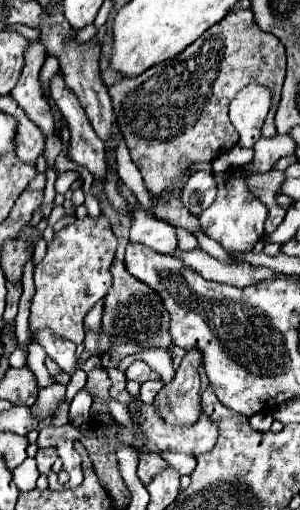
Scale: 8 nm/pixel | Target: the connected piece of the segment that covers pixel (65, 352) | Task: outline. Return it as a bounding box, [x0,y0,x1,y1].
[33,329,77,375]

